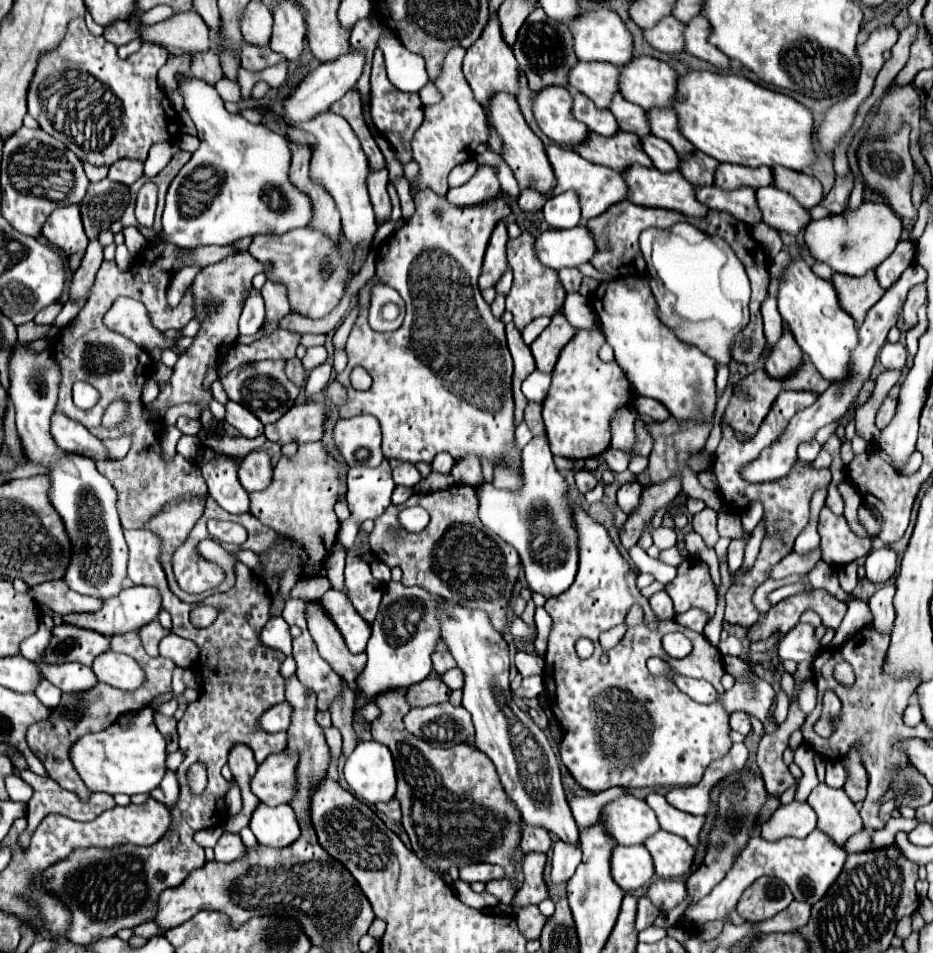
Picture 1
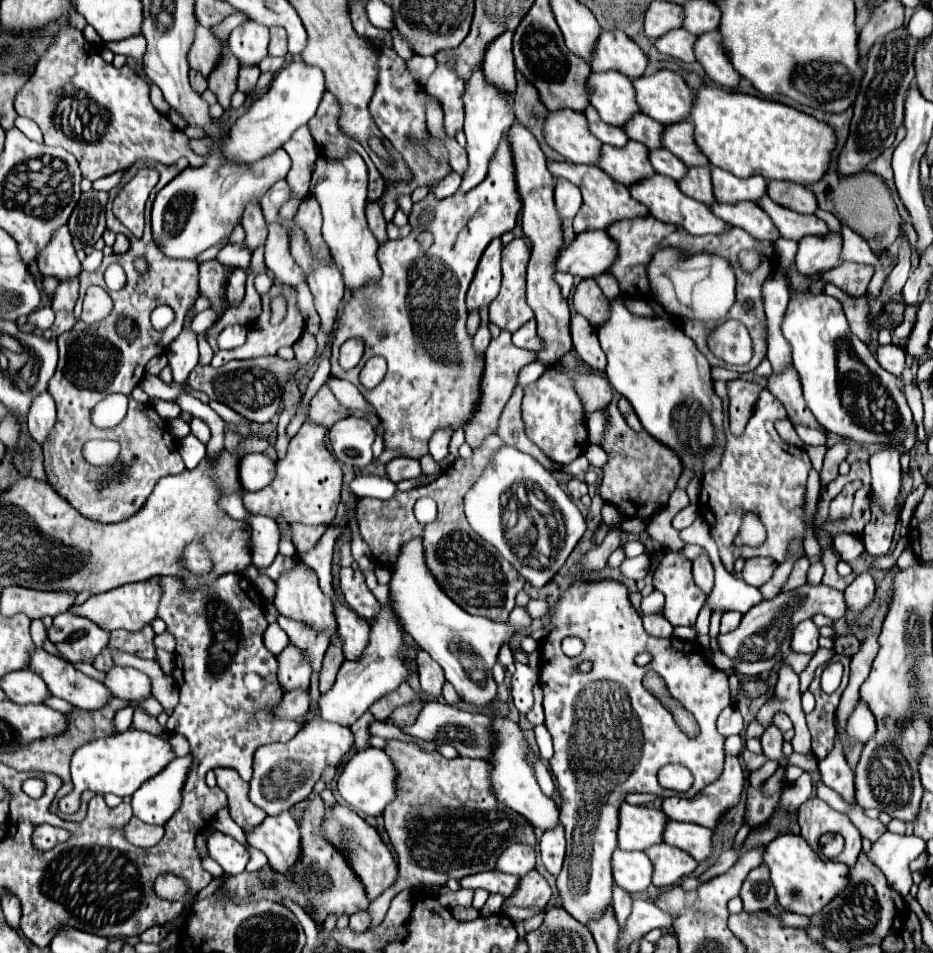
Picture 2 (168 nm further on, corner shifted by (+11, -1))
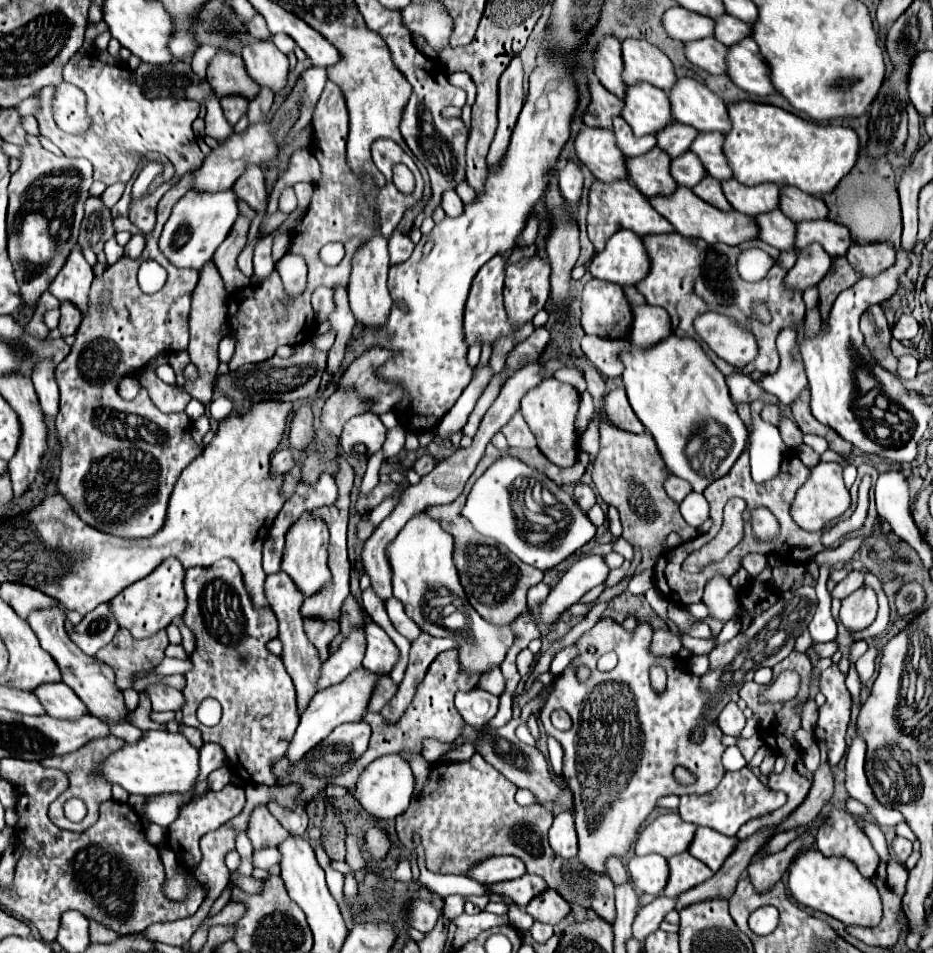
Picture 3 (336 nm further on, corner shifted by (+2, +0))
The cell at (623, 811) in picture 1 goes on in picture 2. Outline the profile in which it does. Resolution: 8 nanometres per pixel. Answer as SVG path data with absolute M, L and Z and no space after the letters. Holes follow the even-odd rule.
M627 802L619 808L619 848L645 850L661 842L667 816L661 810L647 806L631 806Z

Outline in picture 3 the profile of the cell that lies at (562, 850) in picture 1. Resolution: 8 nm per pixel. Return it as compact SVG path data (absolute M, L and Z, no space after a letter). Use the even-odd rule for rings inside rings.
M562 811L560 815L556 815L550 827L550 847L564 859L574 857L578 853L574 815L570 811Z

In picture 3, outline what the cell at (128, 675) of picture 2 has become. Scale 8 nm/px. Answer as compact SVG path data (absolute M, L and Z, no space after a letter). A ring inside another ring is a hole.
M154 685L154 687L150 687L148 695L152 699L152 709L154 711L178 711L186 703L182 691L166 687L166 685Z

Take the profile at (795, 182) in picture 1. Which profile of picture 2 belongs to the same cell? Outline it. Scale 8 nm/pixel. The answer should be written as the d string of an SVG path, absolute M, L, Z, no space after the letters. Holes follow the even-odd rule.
M769 180L767 184L767 194L781 206L791 208L799 214L813 214L817 208L817 200L815 194L801 184L795 182L777 182L777 180Z

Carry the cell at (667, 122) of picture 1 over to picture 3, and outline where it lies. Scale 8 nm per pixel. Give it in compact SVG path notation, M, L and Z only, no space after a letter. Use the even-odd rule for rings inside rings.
M700 133L694 139L690 151L700 157L706 171L714 179L728 181L728 179L732 179L732 173L730 173L730 165L726 161L726 157L722 153L722 141L724 141L722 133Z

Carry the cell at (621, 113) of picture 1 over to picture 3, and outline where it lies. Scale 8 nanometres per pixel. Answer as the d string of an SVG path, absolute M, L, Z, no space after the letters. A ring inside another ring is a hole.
M674 123L668 129L662 129L660 133L656 133L656 139L658 139L658 147L662 151L666 151L670 157L680 157L682 153L686 153L690 149L696 135L698 135L698 131L694 127Z

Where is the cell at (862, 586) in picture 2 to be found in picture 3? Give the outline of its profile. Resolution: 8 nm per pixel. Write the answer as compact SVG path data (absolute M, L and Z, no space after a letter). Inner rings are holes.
M860 587L854 593L850 593L846 599L842 599L840 609L840 623L848 631L862 631L876 619L876 593L872 587Z

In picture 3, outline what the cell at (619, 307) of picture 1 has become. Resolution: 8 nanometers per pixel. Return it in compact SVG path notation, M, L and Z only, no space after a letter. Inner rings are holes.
M670 335L668 339L660 341L658 345L646 351L632 349L630 353L624 353L622 363L626 367L622 379L630 405L642 421L642 425L646 427L646 431L652 433L658 445L658 453L664 465L668 465L668 471L688 481L692 485L692 491L696 493L702 493L710 483L724 477L744 451L748 431L744 421L740 421L736 413L736 403L730 399L724 375L714 367L714 363L708 359L702 347L694 339Z

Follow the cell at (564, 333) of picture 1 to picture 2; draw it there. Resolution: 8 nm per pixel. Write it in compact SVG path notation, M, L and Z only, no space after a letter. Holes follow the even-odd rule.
M515 120L513 128L509 128L505 134L507 134L509 146L511 146L517 192L519 192L519 198L521 198L521 204L523 204L521 226L523 226L525 236L531 240L531 260L529 260L529 268L527 268L527 304L535 312L537 336L543 342L541 350L537 350L537 362L553 364L567 350L573 348L569 328L570 308L567 306L567 300L563 300L559 286L553 280L553 272L555 272L553 260L557 256L557 250L563 244L561 220L557 216L555 202L553 202L555 178L551 176L551 172L545 166L545 154L541 152L537 140L521 122Z

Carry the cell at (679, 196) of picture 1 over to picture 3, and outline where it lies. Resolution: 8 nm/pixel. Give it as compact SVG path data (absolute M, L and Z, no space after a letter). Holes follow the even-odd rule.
M678 187L676 193L670 197L652 197L650 203L662 217L666 217L674 225L676 233L680 233L684 237L704 239L704 241L708 241L708 245L714 245L714 243L740 245L742 241L752 241L758 237L758 225L756 225L754 217L746 217L736 211L728 211L728 213L720 211L720 209L704 203L702 199L698 199L688 187Z

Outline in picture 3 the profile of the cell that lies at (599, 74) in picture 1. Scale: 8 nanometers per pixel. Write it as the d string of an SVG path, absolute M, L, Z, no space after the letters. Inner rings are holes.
M640 83L626 89L622 117L632 127L636 137L656 135L674 123L668 93L650 83Z

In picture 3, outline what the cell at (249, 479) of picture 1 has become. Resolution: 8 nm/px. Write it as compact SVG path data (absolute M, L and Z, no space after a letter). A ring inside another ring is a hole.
M280 449L272 457L272 473L274 475L286 475L296 465L292 449Z

